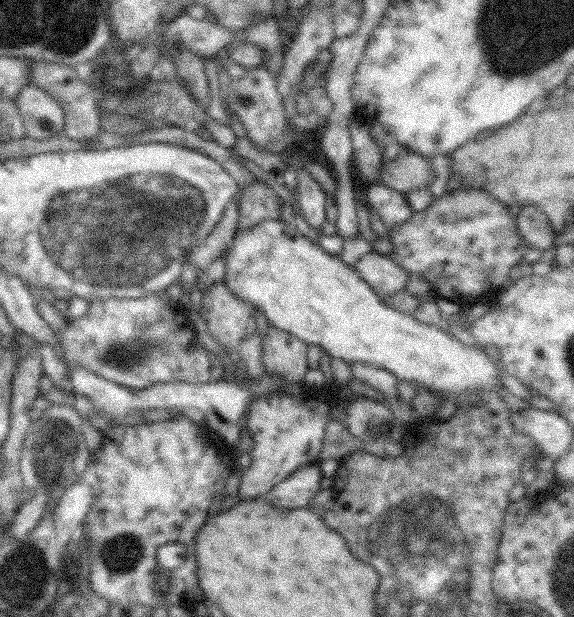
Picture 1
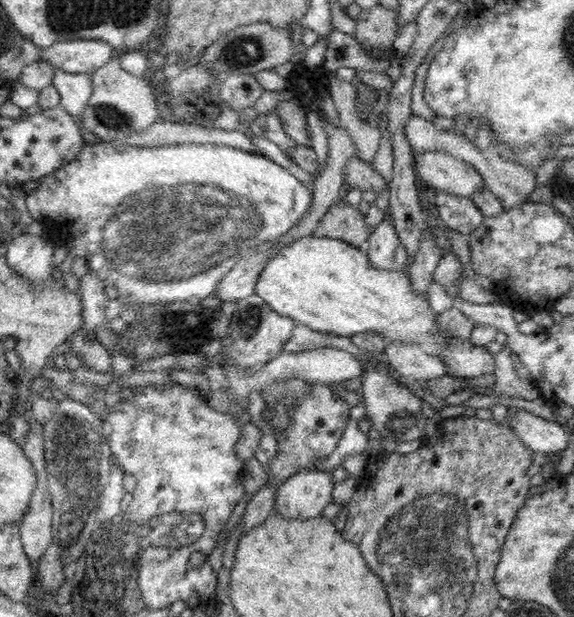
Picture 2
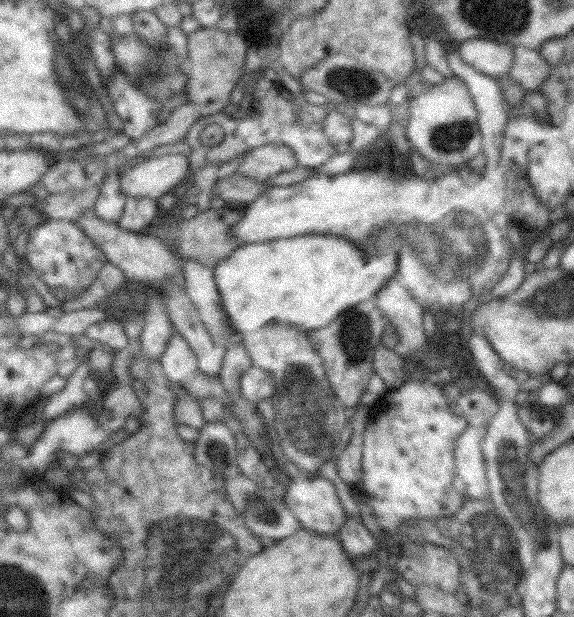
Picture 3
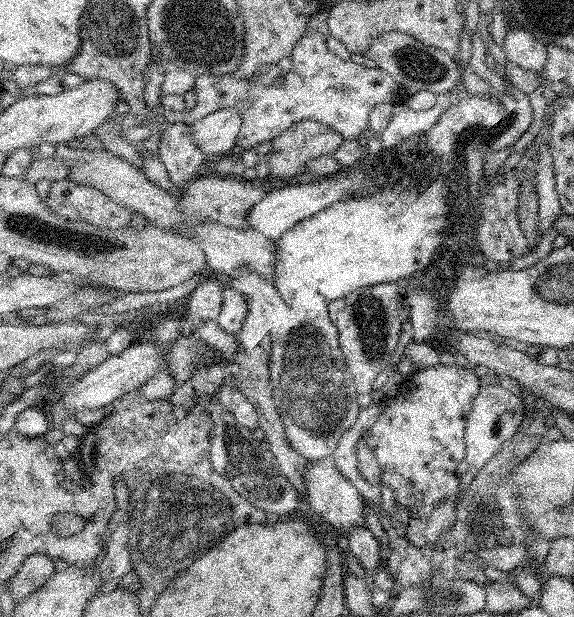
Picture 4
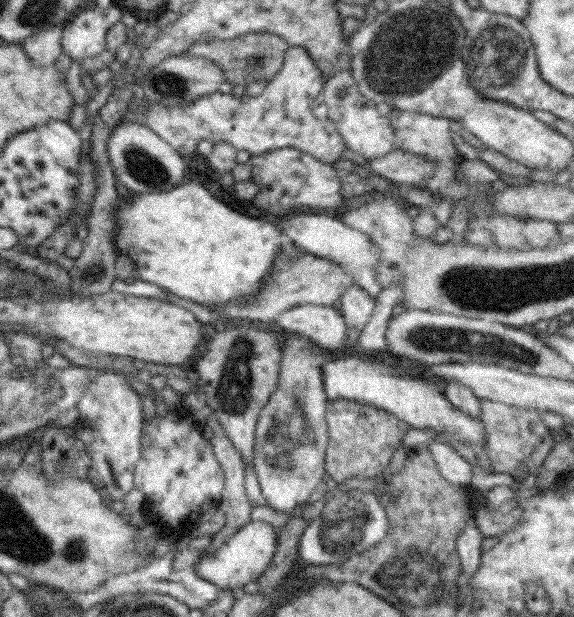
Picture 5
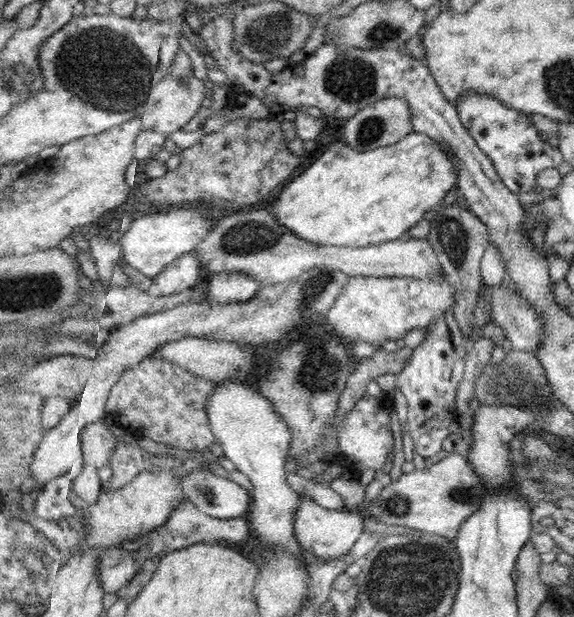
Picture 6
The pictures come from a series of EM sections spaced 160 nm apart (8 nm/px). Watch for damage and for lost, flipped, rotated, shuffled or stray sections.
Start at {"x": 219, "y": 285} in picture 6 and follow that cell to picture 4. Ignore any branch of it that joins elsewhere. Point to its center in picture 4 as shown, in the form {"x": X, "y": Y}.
{"x": 235, "y": 313}

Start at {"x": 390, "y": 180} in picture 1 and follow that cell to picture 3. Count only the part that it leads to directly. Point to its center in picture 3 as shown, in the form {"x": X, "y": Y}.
{"x": 156, "y": 178}

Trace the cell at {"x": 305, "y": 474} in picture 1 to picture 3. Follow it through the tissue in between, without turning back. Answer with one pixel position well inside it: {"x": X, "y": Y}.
{"x": 318, "y": 505}

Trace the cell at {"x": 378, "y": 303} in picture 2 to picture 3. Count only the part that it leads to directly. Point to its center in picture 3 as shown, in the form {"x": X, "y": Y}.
{"x": 276, "y": 293}

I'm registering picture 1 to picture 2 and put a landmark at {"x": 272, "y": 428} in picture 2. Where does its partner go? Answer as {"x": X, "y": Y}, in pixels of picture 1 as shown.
{"x": 256, "y": 441}

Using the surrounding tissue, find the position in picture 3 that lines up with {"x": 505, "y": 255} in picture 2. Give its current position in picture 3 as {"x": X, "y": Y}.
{"x": 88, "y": 267}

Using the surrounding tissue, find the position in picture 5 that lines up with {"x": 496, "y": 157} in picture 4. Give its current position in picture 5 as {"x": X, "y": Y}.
{"x": 128, "y": 188}

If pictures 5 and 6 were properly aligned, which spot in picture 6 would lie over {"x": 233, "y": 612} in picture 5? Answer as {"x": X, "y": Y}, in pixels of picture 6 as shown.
{"x": 322, "y": 568}

